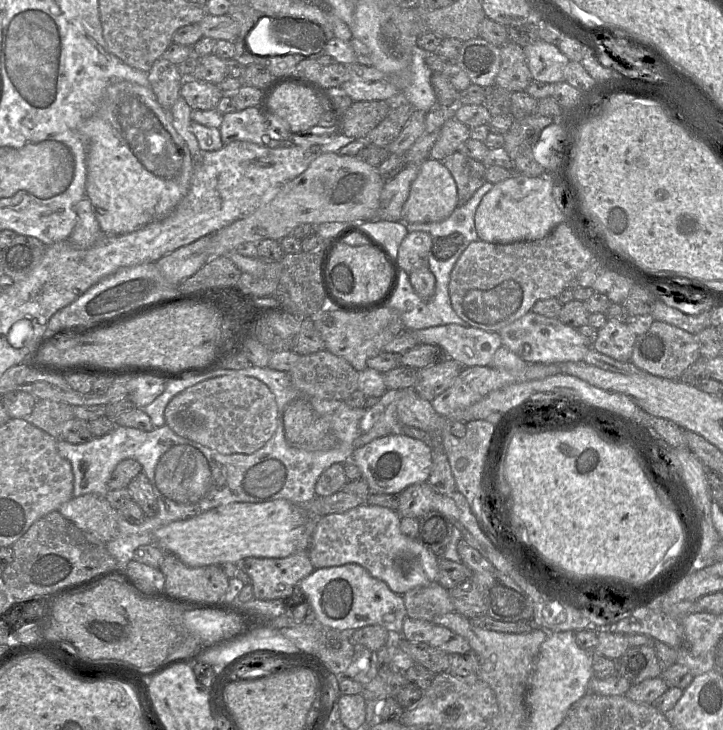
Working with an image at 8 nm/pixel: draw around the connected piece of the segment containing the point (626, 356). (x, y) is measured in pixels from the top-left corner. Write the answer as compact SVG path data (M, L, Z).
M608 320L598 329L598 337L592 348L620 362L629 362L636 341L635 335L626 323Z

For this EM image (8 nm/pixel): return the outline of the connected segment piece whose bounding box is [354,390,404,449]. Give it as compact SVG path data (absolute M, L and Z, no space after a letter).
M387 390L379 401L366 411L360 421L361 434L354 442L355 449L391 433L401 433L398 404L403 397L402 390Z

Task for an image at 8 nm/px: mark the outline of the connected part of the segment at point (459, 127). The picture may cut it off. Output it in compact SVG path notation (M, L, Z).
M452 117L442 126L439 136L430 150L429 157L442 161L458 151L460 145L469 138L470 128Z

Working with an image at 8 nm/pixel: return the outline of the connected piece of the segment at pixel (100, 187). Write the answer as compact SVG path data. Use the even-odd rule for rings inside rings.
M120 81L109 85L105 91L99 109L93 116L82 122L82 124L78 128L78 132L84 138L87 146L86 196L89 198L93 206L95 217L99 223L102 234L128 234L137 231L148 224L160 221L172 213L178 203L188 192L193 172L193 157L188 150L186 142L173 127L170 111L166 111L164 108L162 108L151 88L143 87L128 81Z

